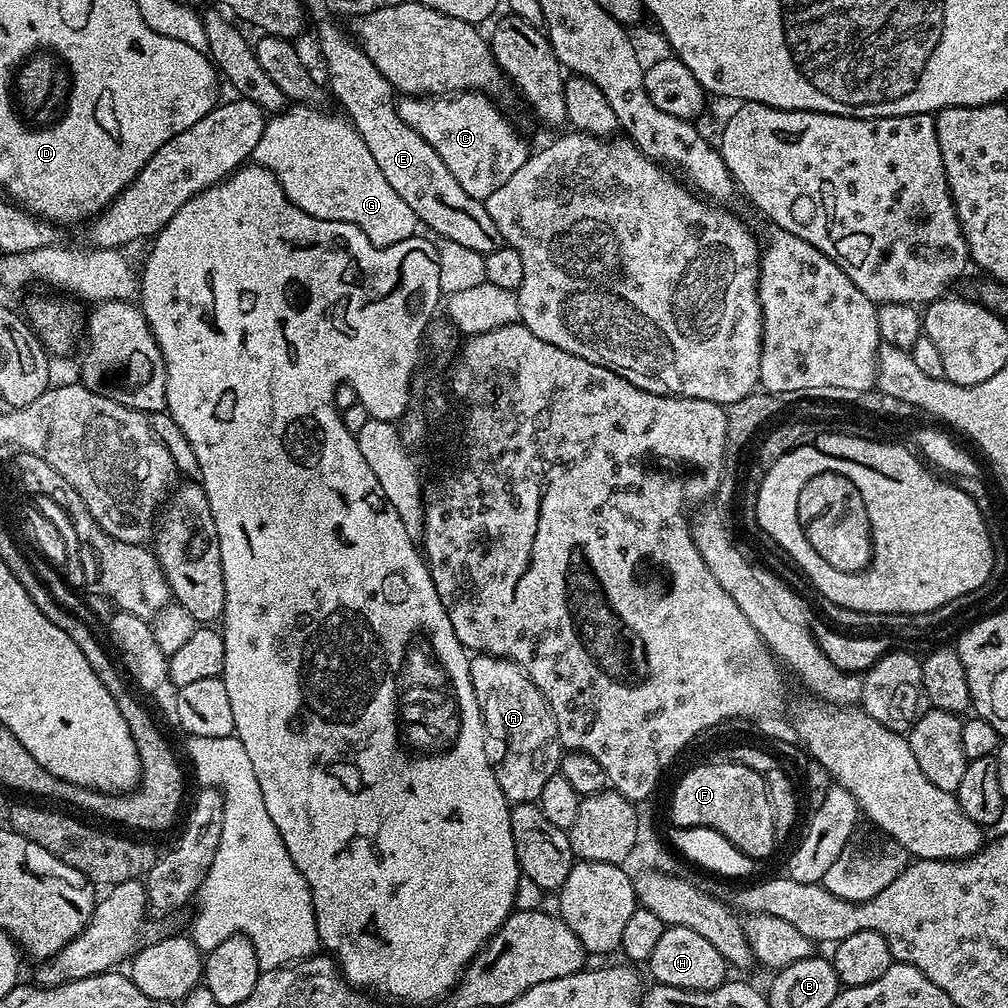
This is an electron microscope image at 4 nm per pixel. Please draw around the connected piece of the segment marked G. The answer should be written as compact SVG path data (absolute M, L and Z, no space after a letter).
M296 102L275 113L265 123L262 138L254 153L255 163L271 170L284 188L284 193L296 206L314 218L330 222L350 222L370 238L370 242L379 248L394 246L394 242L406 242L406 238L417 235L418 221L410 206L402 200L401 195L386 182L381 167L370 154L366 142L343 115L331 116L323 112L323 107L313 106L307 102Z

